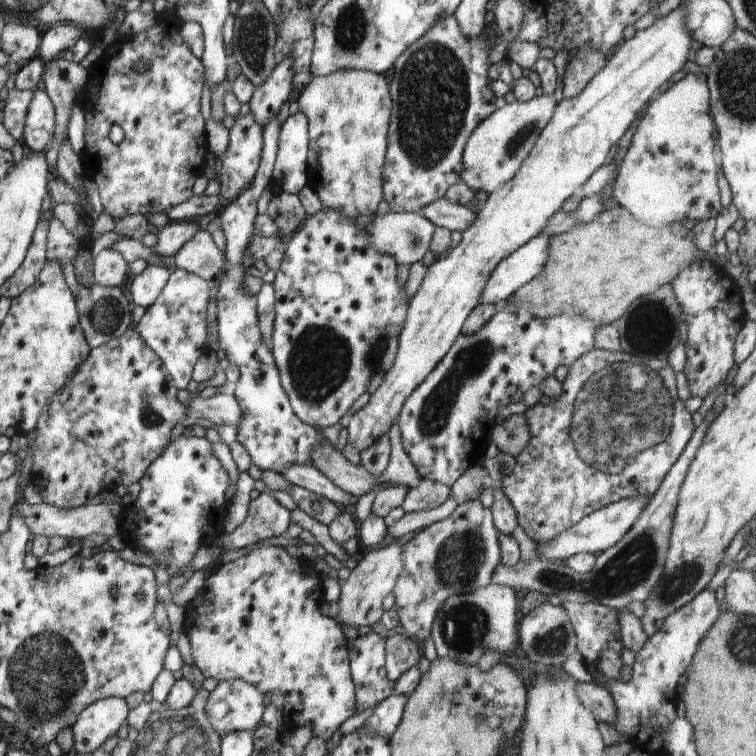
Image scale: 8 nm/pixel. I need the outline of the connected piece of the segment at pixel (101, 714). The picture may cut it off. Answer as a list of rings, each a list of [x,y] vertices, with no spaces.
[[[109,697],[94,702],[80,712],[73,725],[74,750],[95,752],[126,723],[130,710],[124,699]]]

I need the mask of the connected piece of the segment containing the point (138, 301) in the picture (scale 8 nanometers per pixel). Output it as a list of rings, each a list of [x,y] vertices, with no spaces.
[[[148,266],[141,274],[136,275],[130,284],[133,306],[148,309],[160,296],[172,271],[164,266]]]

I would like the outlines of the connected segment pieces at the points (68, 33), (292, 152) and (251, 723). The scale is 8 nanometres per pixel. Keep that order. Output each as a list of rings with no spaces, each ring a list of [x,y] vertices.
[[[70,23],[52,26],[43,34],[40,44],[40,58],[44,64],[56,60],[57,55],[72,49],[81,36],[86,36],[84,31],[76,28],[76,25]]]
[[[301,111],[289,116],[286,122],[282,123],[282,130],[278,136],[276,164],[267,187],[273,195],[280,192],[299,195],[308,185],[308,130],[308,120]]]
[[[244,680],[220,681],[206,702],[206,714],[216,734],[255,731],[264,716],[264,695]]]

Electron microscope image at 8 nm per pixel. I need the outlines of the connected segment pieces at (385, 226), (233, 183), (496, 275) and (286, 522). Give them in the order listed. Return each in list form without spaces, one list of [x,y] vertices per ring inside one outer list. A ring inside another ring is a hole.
[[[389,211],[384,216],[378,216],[372,220],[367,228],[370,246],[380,254],[390,254],[396,264],[415,264],[422,261],[424,255],[430,250],[430,244],[434,236],[436,226],[429,222],[420,213],[394,213]]]
[[[252,112],[245,116],[236,116],[234,126],[229,130],[229,144],[226,155],[219,164],[218,181],[221,183],[220,197],[224,200],[236,200],[248,186],[251,186],[254,180],[254,174],[258,172],[260,166],[260,156],[262,156],[264,128],[256,122]]]
[[[537,235],[504,261],[501,261],[486,282],[480,303],[503,305],[516,290],[525,286],[544,270],[552,236]]]
[[[261,493],[251,500],[248,516],[232,534],[227,534],[224,550],[242,550],[268,538],[285,535],[291,522],[291,512],[270,494]]]

